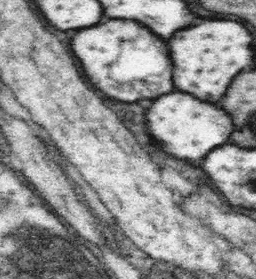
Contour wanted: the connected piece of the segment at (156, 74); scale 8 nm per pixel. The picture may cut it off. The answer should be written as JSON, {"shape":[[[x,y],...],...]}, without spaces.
{"shape":[[[108,20],[106,24],[84,28],[72,38],[72,50],[82,60],[86,78],[116,100],[136,102],[140,98],[156,98],[174,90],[172,60],[166,42],[134,20]]]}

